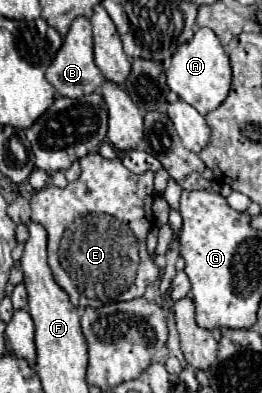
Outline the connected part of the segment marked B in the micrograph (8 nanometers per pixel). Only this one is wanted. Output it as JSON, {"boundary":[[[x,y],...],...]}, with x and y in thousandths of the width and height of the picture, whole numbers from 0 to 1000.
{"boundary":[[[305,41],[275,56],[267,81],[244,92],[244,112],[229,122],[229,132],[214,137],[214,148],[198,153],[198,163],[183,168],[183,209],[206,219],[206,229],[229,244],[260,244],[260,249],[290,249],[290,244],[321,244],[344,234],[366,234],[389,214],[397,214],[397,193],[382,188],[382,178],[359,163],[359,132],[351,132],[351,61],[336,46]]]}

